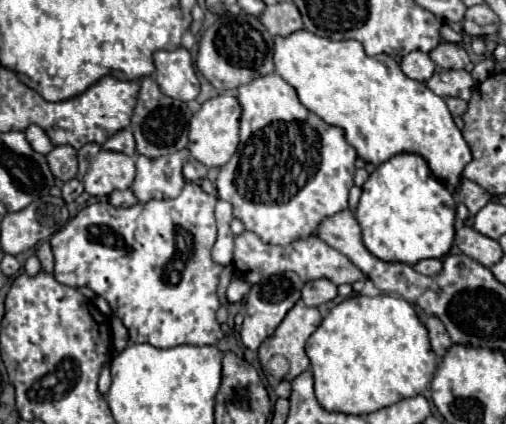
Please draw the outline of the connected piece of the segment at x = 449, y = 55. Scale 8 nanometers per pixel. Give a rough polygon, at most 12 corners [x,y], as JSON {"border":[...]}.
{"border":[[441,42],[429,52],[439,68],[457,70],[469,64],[459,44]]}

